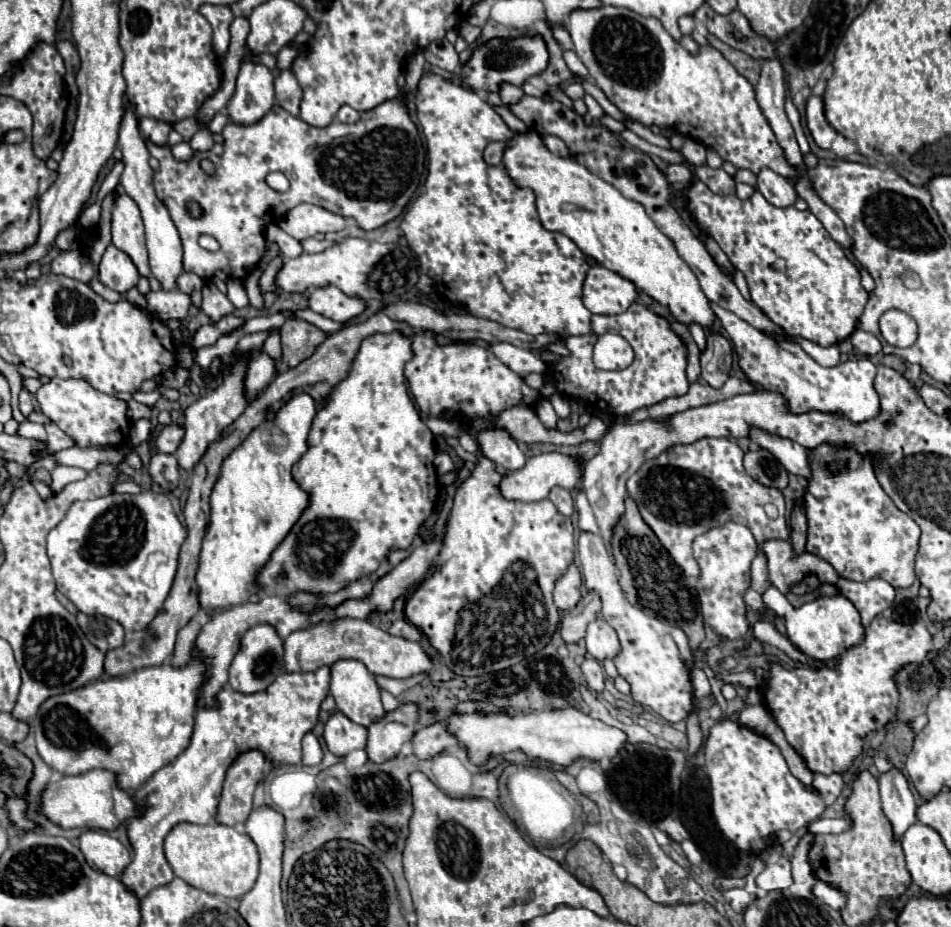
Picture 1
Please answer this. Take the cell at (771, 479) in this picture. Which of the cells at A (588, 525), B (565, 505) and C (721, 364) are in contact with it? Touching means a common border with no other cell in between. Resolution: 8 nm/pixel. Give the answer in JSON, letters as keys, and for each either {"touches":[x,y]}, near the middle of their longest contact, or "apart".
{"A":"apart","B":"apart","C":"apart"}

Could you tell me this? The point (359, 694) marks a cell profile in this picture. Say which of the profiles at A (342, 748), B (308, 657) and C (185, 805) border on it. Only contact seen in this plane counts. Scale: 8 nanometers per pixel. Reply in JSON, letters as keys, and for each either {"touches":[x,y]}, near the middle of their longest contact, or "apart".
{"A":{"touches":[350,719]},"B":{"touches":[359,661]},"C":{"touches":[330,679]}}

